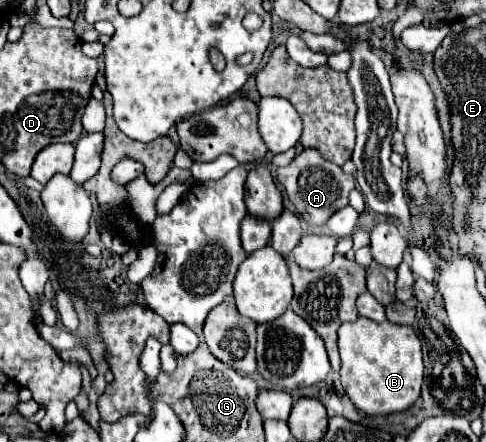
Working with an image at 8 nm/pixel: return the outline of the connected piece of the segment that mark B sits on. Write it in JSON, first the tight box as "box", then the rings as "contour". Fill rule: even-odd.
{"box":[338,301,424,417],"contour":[[[402,301],[390,303],[386,307],[386,319],[384,323],[374,323],[372,319],[358,317],[354,323],[342,323],[338,331],[342,387],[350,401],[370,417],[406,411],[420,397],[424,381],[422,345],[410,327],[414,323],[414,305]]]}

